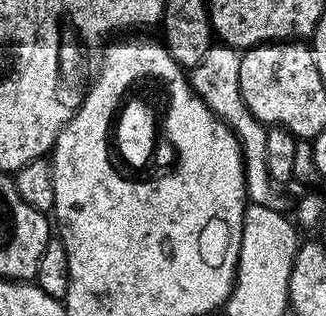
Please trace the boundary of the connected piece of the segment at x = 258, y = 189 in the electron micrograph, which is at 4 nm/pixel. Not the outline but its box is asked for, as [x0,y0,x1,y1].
[192,44,282,209]

